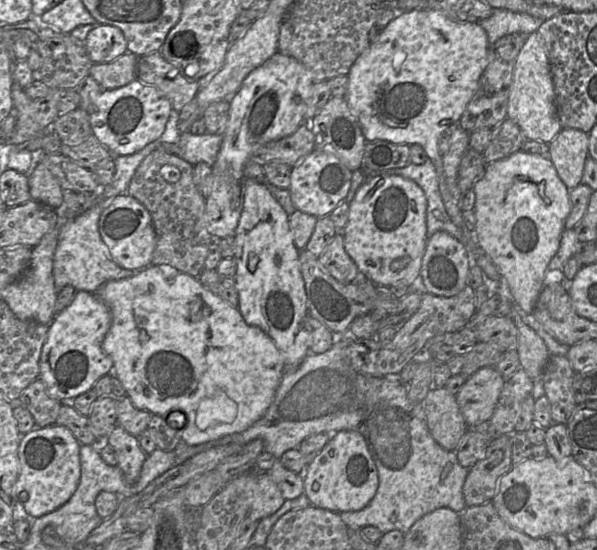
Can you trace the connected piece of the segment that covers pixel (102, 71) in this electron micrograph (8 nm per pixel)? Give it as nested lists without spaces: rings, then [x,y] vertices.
[[[126,52],[110,63],[94,63],[90,76],[104,89],[117,89],[137,79],[138,56]]]

